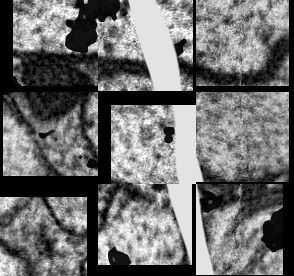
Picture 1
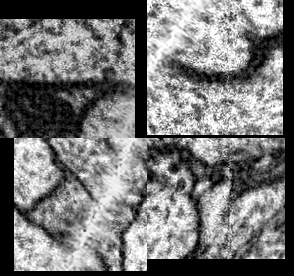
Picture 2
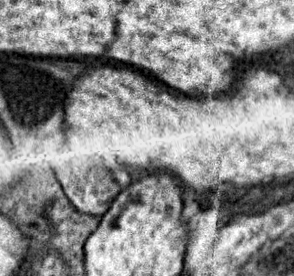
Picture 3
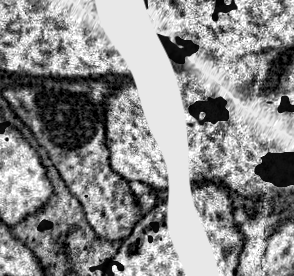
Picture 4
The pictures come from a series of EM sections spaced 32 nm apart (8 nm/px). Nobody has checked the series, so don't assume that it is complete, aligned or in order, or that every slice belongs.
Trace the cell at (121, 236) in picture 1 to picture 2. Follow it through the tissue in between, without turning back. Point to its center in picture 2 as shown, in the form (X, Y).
(155, 224)

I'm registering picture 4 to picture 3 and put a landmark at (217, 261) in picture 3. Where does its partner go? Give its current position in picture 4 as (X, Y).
(266, 271)

